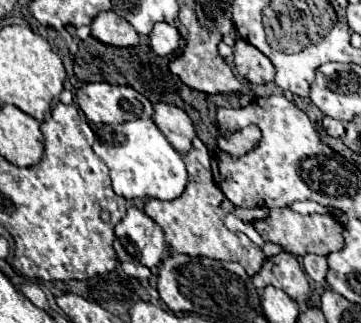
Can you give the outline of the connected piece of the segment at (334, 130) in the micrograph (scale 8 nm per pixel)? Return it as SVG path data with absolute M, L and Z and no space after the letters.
M323 117L323 127L325 127L325 131L327 131L331 137L339 137L339 139L345 137L345 127L343 127L343 123L337 121L337 119Z

